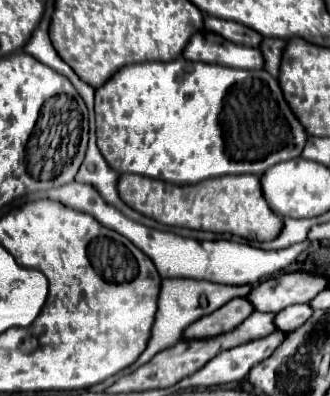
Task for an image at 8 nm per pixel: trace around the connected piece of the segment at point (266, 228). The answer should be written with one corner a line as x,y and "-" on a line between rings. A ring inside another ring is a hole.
123,174
119,178
119,196
133,210
155,218
167,226
183,226
193,230
209,230
217,234
235,234
245,240
271,240
277,238
283,230
283,222
273,210
267,206
267,200
261,192
259,176
223,176
203,180
191,186
175,186
165,184
163,180
151,180
145,176

